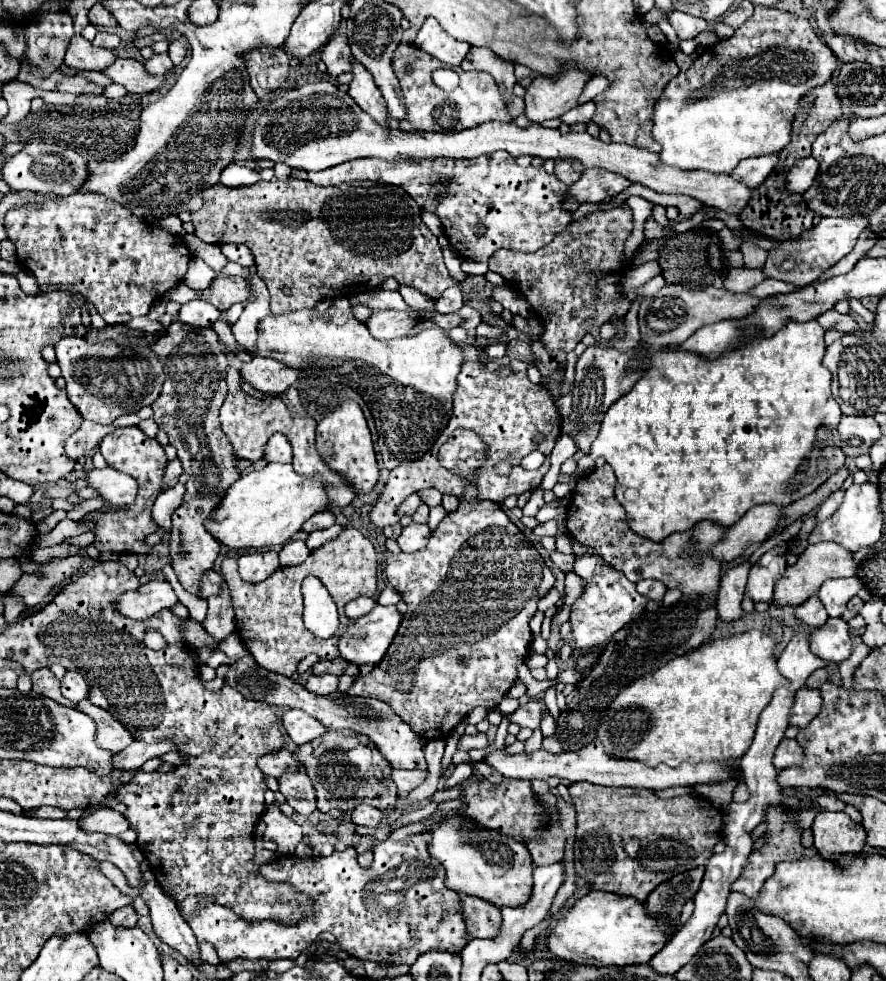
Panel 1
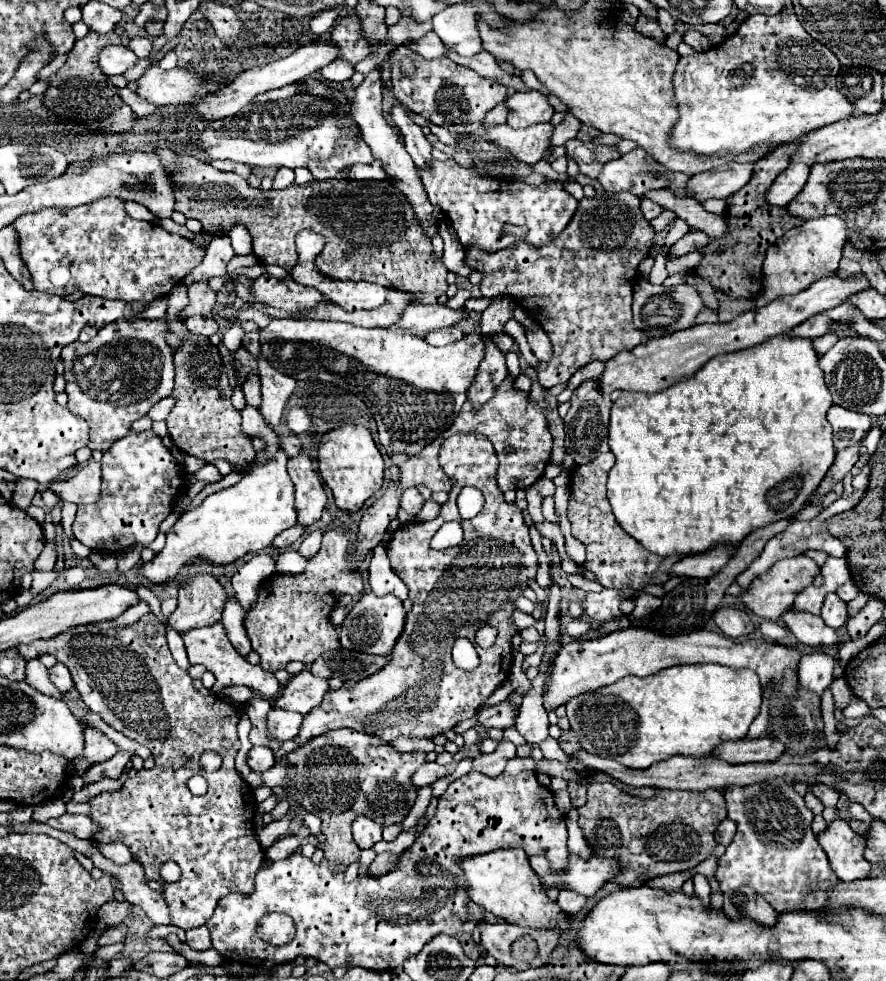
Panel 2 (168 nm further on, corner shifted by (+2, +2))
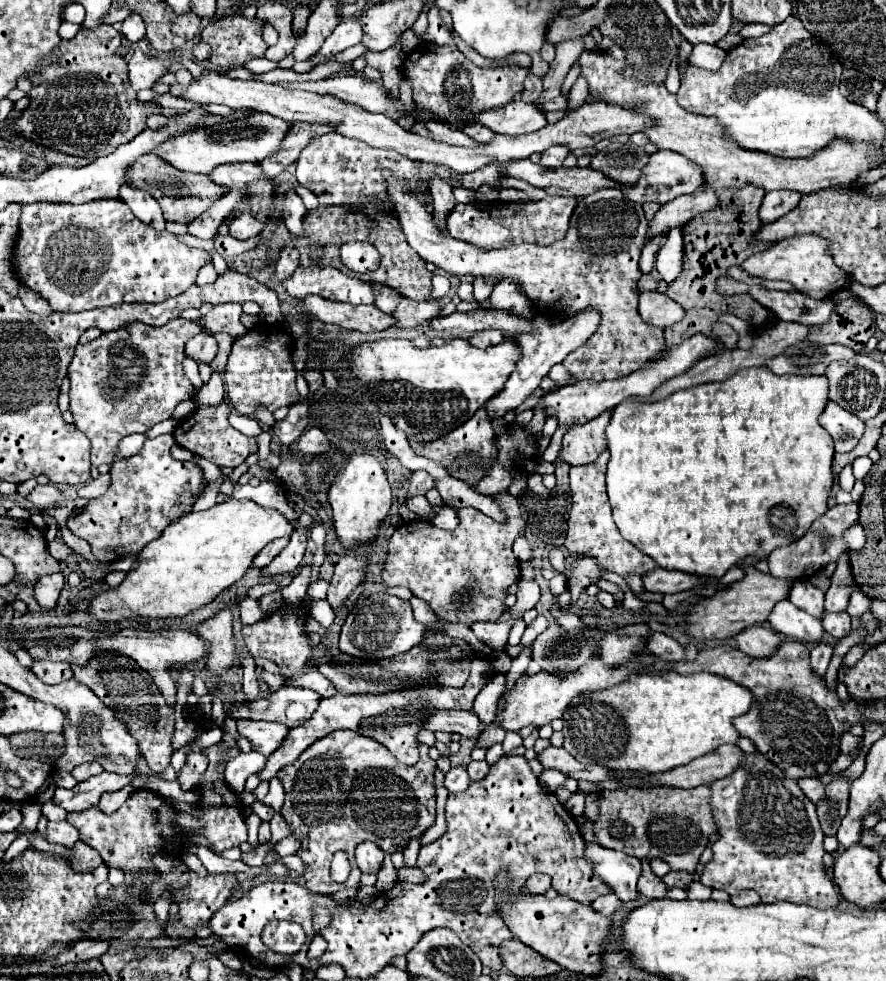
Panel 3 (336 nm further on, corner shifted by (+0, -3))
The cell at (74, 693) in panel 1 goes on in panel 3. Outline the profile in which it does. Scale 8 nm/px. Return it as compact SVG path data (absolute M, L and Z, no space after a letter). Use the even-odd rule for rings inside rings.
M36 660L32 666L32 672L44 682L44 684L58 684L72 678L72 670L66 662L52 662L52 660Z

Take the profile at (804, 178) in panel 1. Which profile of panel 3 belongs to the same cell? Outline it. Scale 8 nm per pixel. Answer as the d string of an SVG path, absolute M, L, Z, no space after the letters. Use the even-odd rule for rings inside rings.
M772 190L766 192L762 206L760 206L760 220L764 224L770 224L774 220L778 220L780 216L784 216L786 212L790 212L794 206L798 206L802 194L798 194L796 190Z

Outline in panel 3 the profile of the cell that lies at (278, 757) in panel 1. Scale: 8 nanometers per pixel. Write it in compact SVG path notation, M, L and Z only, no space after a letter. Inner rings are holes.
M248 752L248 754L240 754L232 760L228 760L226 764L226 782L230 784L230 788L238 794L244 792L244 782L250 774L258 774L262 768L266 766L266 756L260 752Z

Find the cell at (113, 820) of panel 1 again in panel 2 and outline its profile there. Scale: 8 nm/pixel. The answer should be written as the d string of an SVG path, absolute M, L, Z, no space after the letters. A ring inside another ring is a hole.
M64 813L62 817L56 819L48 819L48 825L66 833L72 833L78 839L90 839L92 833L96 831L96 827L92 825L92 819L88 815L70 815Z

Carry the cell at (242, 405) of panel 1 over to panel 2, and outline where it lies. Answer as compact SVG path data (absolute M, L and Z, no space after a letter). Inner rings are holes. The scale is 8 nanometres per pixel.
M300 453L290 459L290 479L296 487L296 513L298 525L310 527L314 521L320 519L320 513L326 505L326 491L312 471L312 461Z

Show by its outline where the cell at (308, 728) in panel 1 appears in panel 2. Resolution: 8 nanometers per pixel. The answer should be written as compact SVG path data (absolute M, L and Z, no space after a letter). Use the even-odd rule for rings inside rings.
M270 709L268 711L268 737L284 743L288 739L294 739L296 733L300 731L300 723L304 717L300 713L288 713L280 709Z

